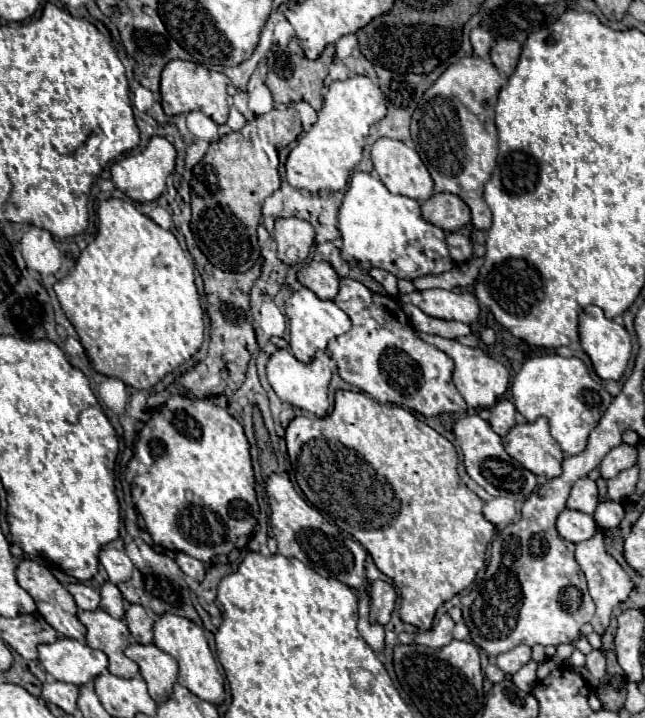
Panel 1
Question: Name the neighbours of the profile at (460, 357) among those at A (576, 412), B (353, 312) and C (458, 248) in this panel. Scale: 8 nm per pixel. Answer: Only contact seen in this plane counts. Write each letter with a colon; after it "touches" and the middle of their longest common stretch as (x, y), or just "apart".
A: touches (510, 381)
B: touches (453, 366)
C: apart

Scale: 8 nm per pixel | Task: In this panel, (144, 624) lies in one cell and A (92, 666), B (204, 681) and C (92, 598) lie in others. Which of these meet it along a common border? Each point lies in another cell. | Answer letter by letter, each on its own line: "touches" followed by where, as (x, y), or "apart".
A: apart
B: touches (152, 629)
C: apart

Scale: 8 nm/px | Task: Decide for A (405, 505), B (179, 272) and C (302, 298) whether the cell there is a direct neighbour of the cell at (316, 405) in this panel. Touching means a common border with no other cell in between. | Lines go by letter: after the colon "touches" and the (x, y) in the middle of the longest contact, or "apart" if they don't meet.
A: touches (320, 416)
B: apart
C: touches (300, 360)

